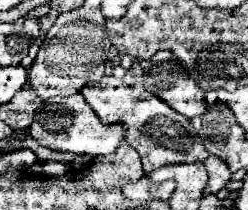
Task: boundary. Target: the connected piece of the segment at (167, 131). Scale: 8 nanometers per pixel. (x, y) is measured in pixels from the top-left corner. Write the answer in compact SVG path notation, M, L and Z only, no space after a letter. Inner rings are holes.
M134 62L123 79L104 75L96 86L82 88L82 96L92 106L100 122L104 124L122 124L126 128L124 140L138 150L144 166L144 174L168 164L186 164L186 162L204 162L210 154L204 150L202 140L190 130L190 120L172 110L166 102L158 100L144 90L144 71L138 62Z

